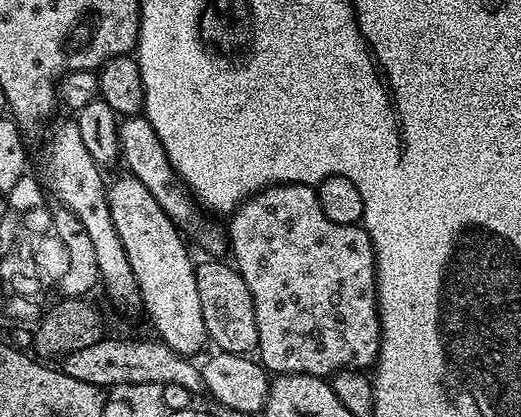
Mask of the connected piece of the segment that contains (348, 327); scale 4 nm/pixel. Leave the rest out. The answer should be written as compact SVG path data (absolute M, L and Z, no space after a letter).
M276 183L272 187L264 187L261 191L255 191L246 202L239 203L234 208L229 219L228 247L229 250L230 247L234 250L234 263L238 266L236 268L237 274L244 277L244 285L248 285L248 293L252 293L252 301L256 309L256 329L258 330L256 355L267 372L273 373L275 376L321 375L332 377L338 371L347 369L373 368L378 357L380 328L376 306L374 246L365 227L361 225L336 225L336 221L328 221L328 217L324 217L324 209L320 209L317 190L304 183Z

